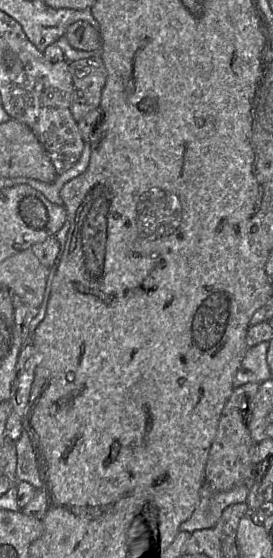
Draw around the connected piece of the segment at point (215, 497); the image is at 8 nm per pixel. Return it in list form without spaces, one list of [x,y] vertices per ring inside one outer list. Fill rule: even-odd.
[[[207,484],[200,489],[200,502],[191,517],[179,527],[180,532],[193,533],[213,528],[229,506],[246,503],[249,489],[245,484],[236,485],[229,491],[212,491]]]

